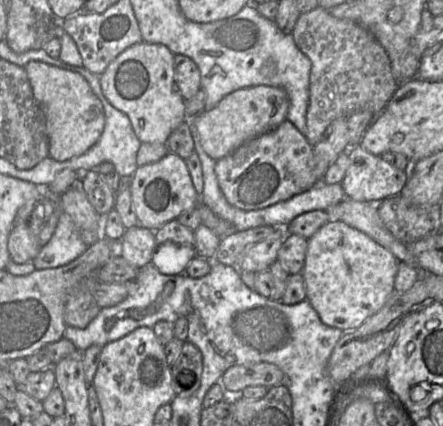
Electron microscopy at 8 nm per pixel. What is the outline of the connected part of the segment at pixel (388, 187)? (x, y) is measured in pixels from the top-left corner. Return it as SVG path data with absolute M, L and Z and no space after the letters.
M358 143L349 148L349 166L341 185L346 198L380 203L399 195L409 177L410 169L400 170Z

